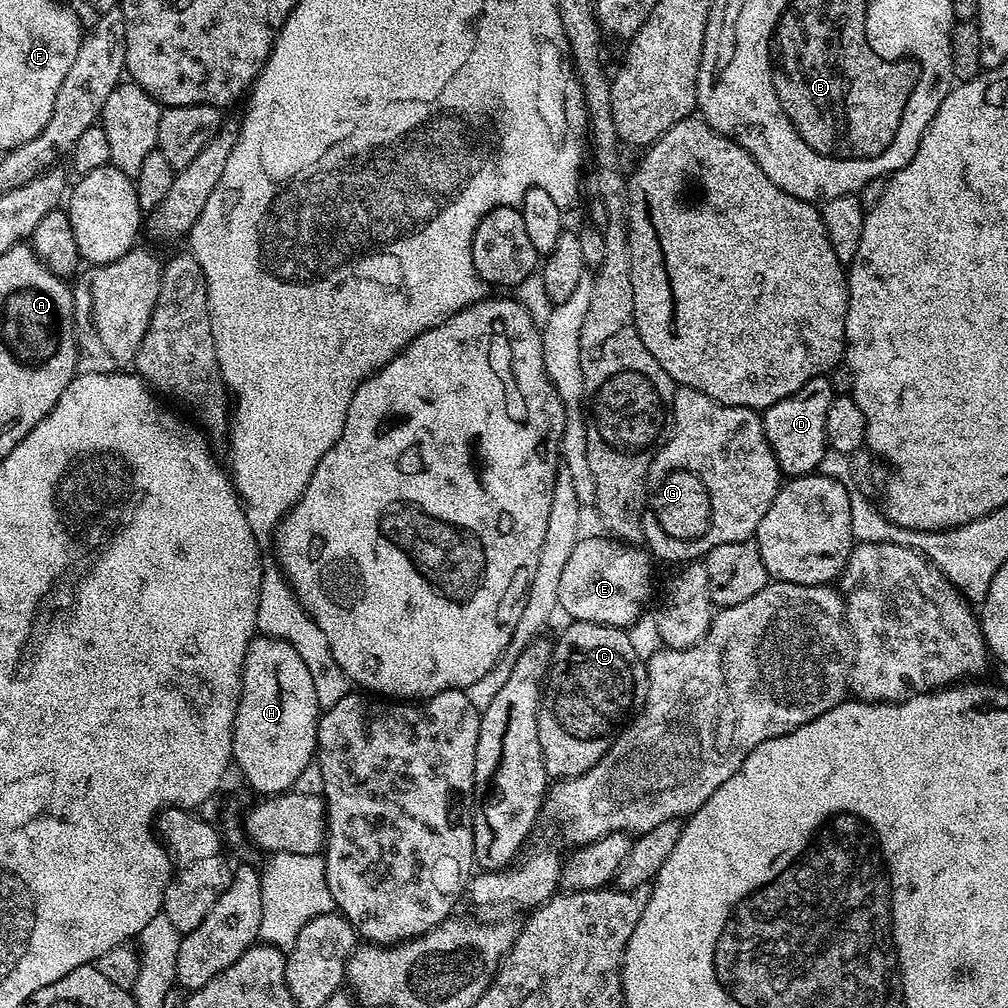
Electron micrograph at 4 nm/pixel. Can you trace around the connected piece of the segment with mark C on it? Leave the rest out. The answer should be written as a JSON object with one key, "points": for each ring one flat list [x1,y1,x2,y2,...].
{"points":[[581,620,569,623,569,628,555,641,552,650,552,666,548,669,542,689,540,713,538,714,538,742,544,759,544,769,549,777,567,778,582,774,610,750,616,737,644,707,648,693,648,666,646,660,637,656,627,631,611,628,605,624,591,624]]}

